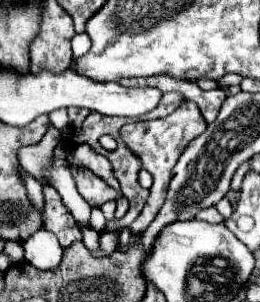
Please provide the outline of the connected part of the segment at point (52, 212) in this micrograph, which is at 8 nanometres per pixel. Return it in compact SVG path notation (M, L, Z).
M43 187L43 193L45 193L45 229L57 235L61 247L69 247L71 243L81 241L81 231L69 209L63 205L59 193L51 187Z

